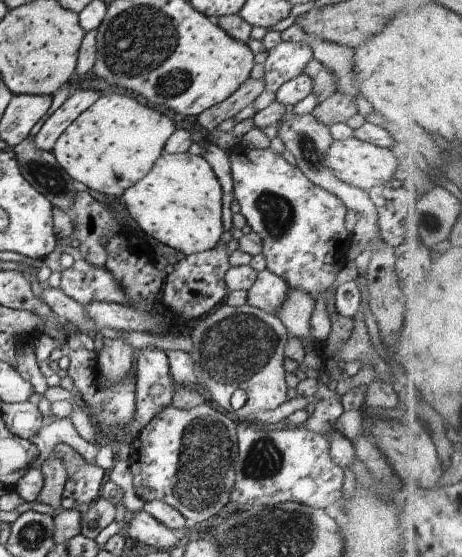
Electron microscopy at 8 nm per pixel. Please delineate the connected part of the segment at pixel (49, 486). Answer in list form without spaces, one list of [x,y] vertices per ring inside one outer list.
[[[49,457],[44,461],[41,470],[44,478],[44,485],[42,485],[42,491],[40,491],[37,501],[53,507],[58,515],[63,510],[61,499],[67,479],[66,469],[64,469],[62,461]]]

